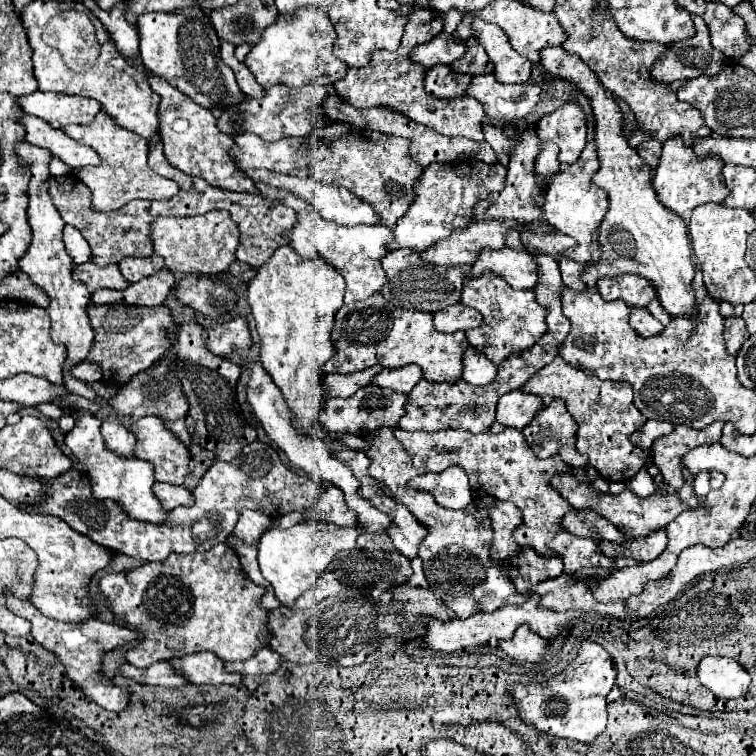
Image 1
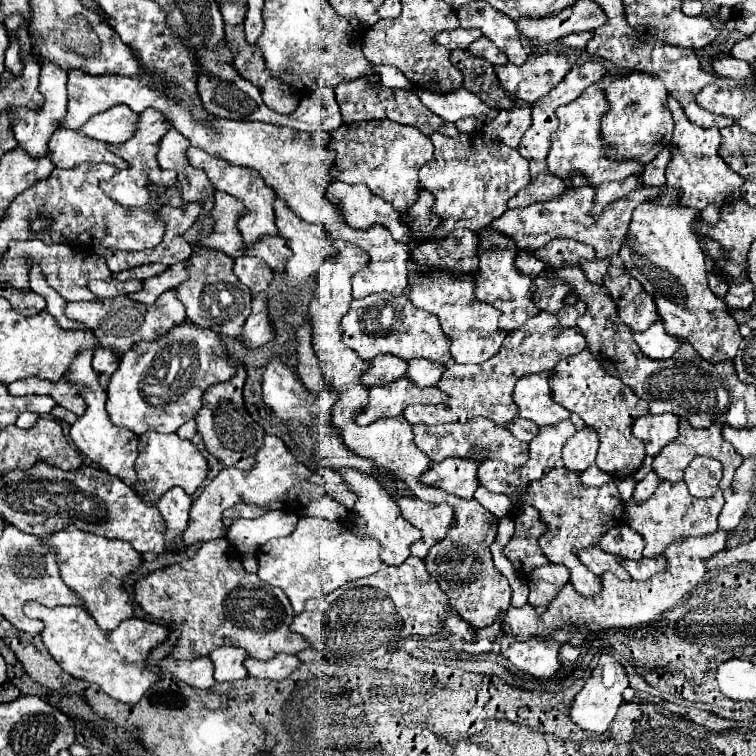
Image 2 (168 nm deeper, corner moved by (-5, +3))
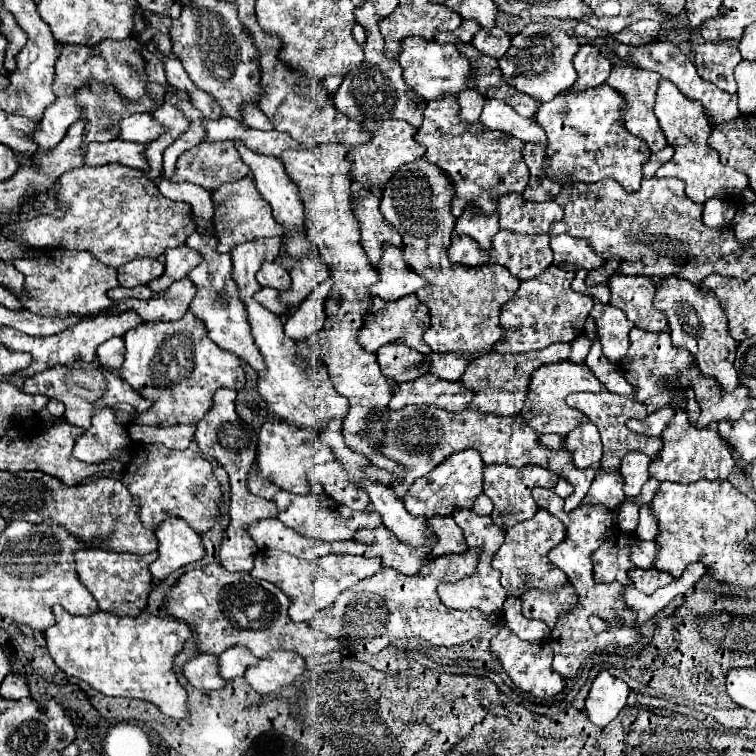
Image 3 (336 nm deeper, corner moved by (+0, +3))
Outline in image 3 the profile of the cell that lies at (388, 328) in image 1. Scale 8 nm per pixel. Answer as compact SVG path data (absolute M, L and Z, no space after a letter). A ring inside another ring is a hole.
M372 296L370 308L364 316L364 324L358 332L358 344L368 352L376 352L384 344L404 342L410 348L420 350L420 354L430 354L432 350L428 348L428 344L424 344L424 338L422 338L424 332L428 330L428 324L430 324L428 308L424 304L420 304L416 296L404 296L404 298L392 300L392 302L384 302L384 300Z

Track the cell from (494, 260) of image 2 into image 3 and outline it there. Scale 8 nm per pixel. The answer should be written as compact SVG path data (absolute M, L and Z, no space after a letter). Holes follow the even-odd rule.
M468 210L456 222L454 232L474 238L484 252L492 250L492 238L500 230L496 212L492 216L484 216L480 210Z

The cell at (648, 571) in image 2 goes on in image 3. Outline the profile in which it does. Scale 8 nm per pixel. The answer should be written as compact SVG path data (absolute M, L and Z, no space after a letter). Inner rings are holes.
M634 568L628 572L630 580L634 582L634 586L644 592L644 594L652 594L656 588L662 588L664 584L670 584L674 580L672 574L668 572L660 572L656 568L650 570L642 570L642 568Z

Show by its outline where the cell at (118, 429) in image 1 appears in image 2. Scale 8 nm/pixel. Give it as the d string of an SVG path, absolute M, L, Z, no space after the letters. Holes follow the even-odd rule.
M191 322L177 324L169 336L137 342L123 354L107 386L107 412L111 422L135 434L149 430L177 432L179 426L195 418L201 410L203 392L213 384L231 380L239 364L241 362L225 350L225 342L215 332Z

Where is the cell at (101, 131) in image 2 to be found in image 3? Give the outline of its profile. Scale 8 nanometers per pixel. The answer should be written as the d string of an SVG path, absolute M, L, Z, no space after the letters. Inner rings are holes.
M138 112L132 116L126 116L120 120L120 140L130 140L130 142L140 142L146 144L148 140L158 138L164 132L164 128L152 120L150 112Z

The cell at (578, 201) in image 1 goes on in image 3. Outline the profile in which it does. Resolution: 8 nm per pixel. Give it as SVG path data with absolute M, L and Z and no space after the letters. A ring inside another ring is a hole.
M614 66L606 84L614 90L618 90L624 98L624 106L622 106L622 120L624 120L624 126L630 134L642 138L648 148L652 152L658 152L662 150L668 140L664 136L664 132L660 130L658 126L658 120L652 112L652 106L654 106L654 96L656 96L656 88L658 88L658 82L660 82L660 76L656 72L648 72L648 70L642 70L642 68L634 68L634 66Z

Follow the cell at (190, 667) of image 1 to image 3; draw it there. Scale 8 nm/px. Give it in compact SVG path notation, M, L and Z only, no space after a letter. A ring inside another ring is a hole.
M230 646L218 656L218 674L224 680L234 680L236 676L244 676L246 668L256 664L258 658L250 654L244 646Z

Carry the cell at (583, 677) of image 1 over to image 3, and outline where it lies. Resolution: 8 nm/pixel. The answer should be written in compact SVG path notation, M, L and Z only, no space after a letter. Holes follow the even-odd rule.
M600 670L586 698L586 714L592 724L604 728L626 706L630 688L608 670Z

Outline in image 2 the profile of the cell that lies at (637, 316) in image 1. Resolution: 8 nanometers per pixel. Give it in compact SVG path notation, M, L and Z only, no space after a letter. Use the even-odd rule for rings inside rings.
M661 320L657 324L649 326L645 332L633 332L633 338L639 344L643 356L653 358L653 360L671 358L679 350L679 344L681 344L681 340L677 340L665 332Z

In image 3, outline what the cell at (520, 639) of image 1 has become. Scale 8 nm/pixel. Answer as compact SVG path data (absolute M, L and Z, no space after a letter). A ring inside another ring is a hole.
M504 626L504 630L500 630L490 640L490 650L496 652L496 656L500 658L506 674L524 692L528 692L536 698L552 698L552 696L562 692L564 680L558 672L552 672L552 648L548 644L548 640L544 640L544 642L524 642L510 628Z

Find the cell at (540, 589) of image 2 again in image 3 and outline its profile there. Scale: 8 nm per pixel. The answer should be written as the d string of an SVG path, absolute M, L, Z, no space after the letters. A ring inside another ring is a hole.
M564 584L564 588L554 588L552 592L536 592L528 590L522 596L522 614L532 620L544 620L550 628L554 628L556 618L562 610L574 608L576 592L572 584Z

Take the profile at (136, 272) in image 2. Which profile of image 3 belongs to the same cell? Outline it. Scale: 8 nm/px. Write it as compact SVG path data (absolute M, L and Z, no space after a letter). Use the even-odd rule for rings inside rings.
M140 258L140 260L132 260L128 264L122 264L118 268L118 282L120 282L120 286L134 288L140 284L148 284L150 280L158 278L162 272L164 272L164 264L160 260Z

